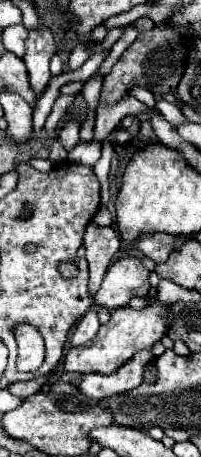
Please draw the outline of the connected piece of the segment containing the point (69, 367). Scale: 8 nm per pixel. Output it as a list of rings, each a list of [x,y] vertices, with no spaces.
[[[155,304],[155,306],[145,306],[141,310],[133,310],[129,306],[117,308],[111,312],[111,320],[103,324],[93,340],[89,340],[83,346],[69,348],[61,368],[65,372],[79,372],[79,374],[89,374],[89,372],[99,372],[99,374],[111,374],[117,370],[121,364],[125,364],[137,350],[149,350],[155,342],[159,342],[169,330],[169,306],[167,304]]]

